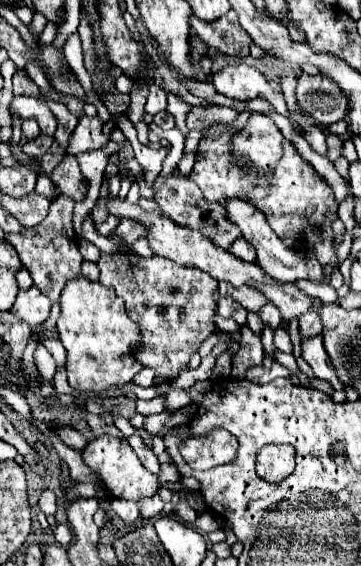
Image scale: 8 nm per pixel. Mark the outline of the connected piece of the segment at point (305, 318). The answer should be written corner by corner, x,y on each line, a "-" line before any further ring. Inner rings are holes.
319,298
313,300
313,306
299,316
299,332
303,332
303,336
313,336
313,334
322,333
322,324
319,315
319,310
321,310
321,302

